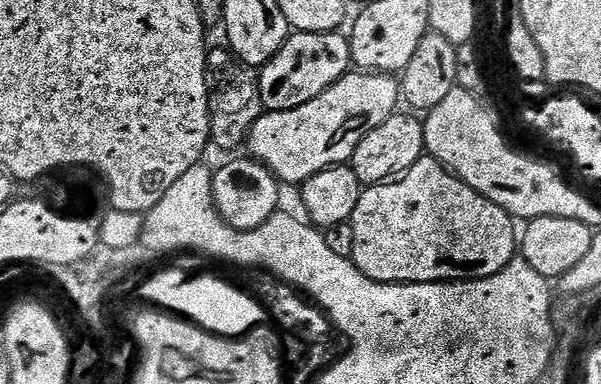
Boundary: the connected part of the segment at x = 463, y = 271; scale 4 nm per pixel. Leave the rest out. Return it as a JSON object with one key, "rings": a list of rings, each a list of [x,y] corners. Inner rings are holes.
{"rings":[[[431,156],[419,158],[414,164],[414,168],[410,168],[395,180],[367,187],[361,193],[358,208],[354,208],[350,221],[354,228],[354,252],[351,260],[362,273],[370,276],[370,280],[378,280],[379,282],[467,282],[470,278],[485,278],[502,272],[502,268],[506,268],[506,264],[510,264],[518,254],[518,226],[512,215],[507,214],[498,204],[486,200],[486,196],[474,192],[474,188],[467,186],[461,178],[457,178],[437,158]]]}

